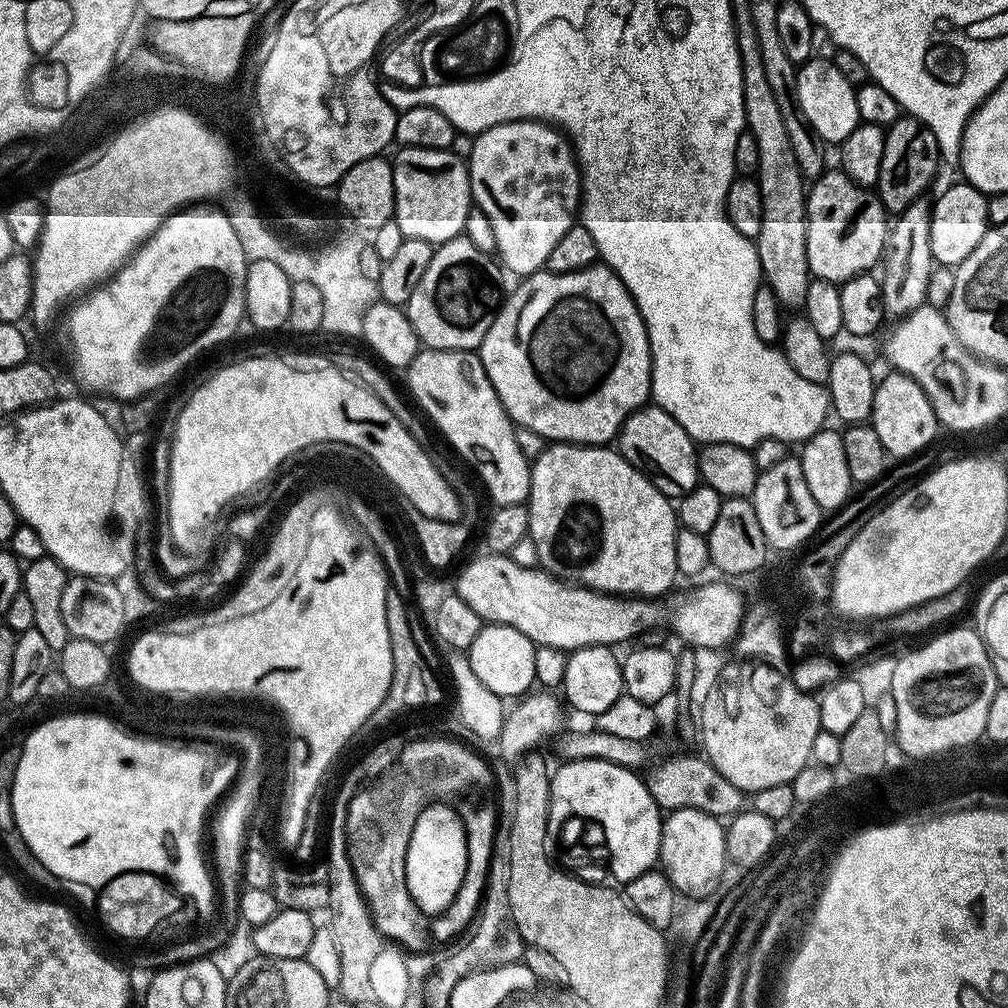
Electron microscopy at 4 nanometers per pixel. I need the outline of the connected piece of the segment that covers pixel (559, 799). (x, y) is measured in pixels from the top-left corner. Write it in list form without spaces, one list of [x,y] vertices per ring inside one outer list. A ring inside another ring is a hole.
[[[570,760],[559,765],[561,768],[551,773],[552,793],[550,794],[549,833],[563,834],[578,838],[584,848],[606,850],[606,858],[612,859],[616,876],[639,875],[654,868],[660,859],[660,826],[662,809],[651,796],[647,783],[639,780],[631,768],[623,768],[605,760]]]

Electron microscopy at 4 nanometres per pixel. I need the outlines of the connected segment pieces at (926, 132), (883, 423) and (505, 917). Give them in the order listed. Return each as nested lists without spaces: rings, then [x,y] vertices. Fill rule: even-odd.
[[[901,115],[899,120],[889,124],[884,134],[884,149],[882,150],[882,166],[878,174],[878,182],[874,185],[875,191],[880,197],[881,204],[889,213],[899,214],[906,211],[915,200],[925,195],[924,191],[932,184],[936,176],[936,167],[941,167],[942,157],[940,147],[934,138],[934,134],[915,116]]]
[[[895,370],[889,376],[880,376],[874,390],[874,406],[872,407],[871,425],[878,433],[882,446],[886,446],[889,457],[916,456],[936,436],[938,421],[934,414],[934,406],[930,406],[930,398],[906,374]]]
[[[497,845],[492,851],[492,865],[488,871],[488,885],[482,893],[480,911],[475,917],[476,929],[472,937],[457,950],[453,956],[448,956],[426,981],[426,1000],[429,1005],[443,1005],[458,985],[463,976],[475,972],[476,969],[493,968],[501,964],[519,964],[524,959],[525,942],[522,934],[518,934],[518,926],[514,918],[510,918],[510,848],[507,845]]]

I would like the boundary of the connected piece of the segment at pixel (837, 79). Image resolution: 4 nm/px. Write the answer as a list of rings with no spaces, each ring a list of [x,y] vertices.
[[[813,58],[797,67],[794,99],[799,115],[806,121],[808,127],[821,141],[827,142],[829,140],[833,146],[843,144],[848,135],[862,122],[858,114],[856,88],[850,82],[846,82],[846,78],[842,78],[842,70],[838,70],[838,66],[831,59],[819,60],[819,58]]]

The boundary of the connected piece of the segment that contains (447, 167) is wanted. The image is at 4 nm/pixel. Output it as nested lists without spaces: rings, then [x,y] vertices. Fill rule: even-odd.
[[[401,147],[391,161],[396,211],[394,219],[405,238],[425,240],[439,246],[465,231],[467,216],[474,208],[468,166],[455,151],[442,148]]]

